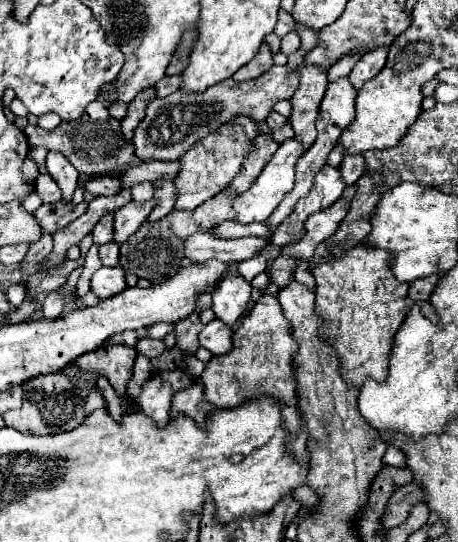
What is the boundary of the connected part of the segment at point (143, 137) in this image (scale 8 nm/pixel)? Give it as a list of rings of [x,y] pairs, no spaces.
[[[271,66],[269,72],[247,80],[235,82],[233,78],[221,80],[219,84],[209,86],[203,94],[175,92],[175,96],[153,100],[147,106],[145,120],[135,128],[133,144],[139,160],[179,160],[197,140],[203,140],[209,132],[215,132],[217,126],[227,124],[233,116],[249,116],[251,120],[263,122],[273,104],[279,100],[289,100],[297,90],[297,70],[287,70],[287,66]]]

